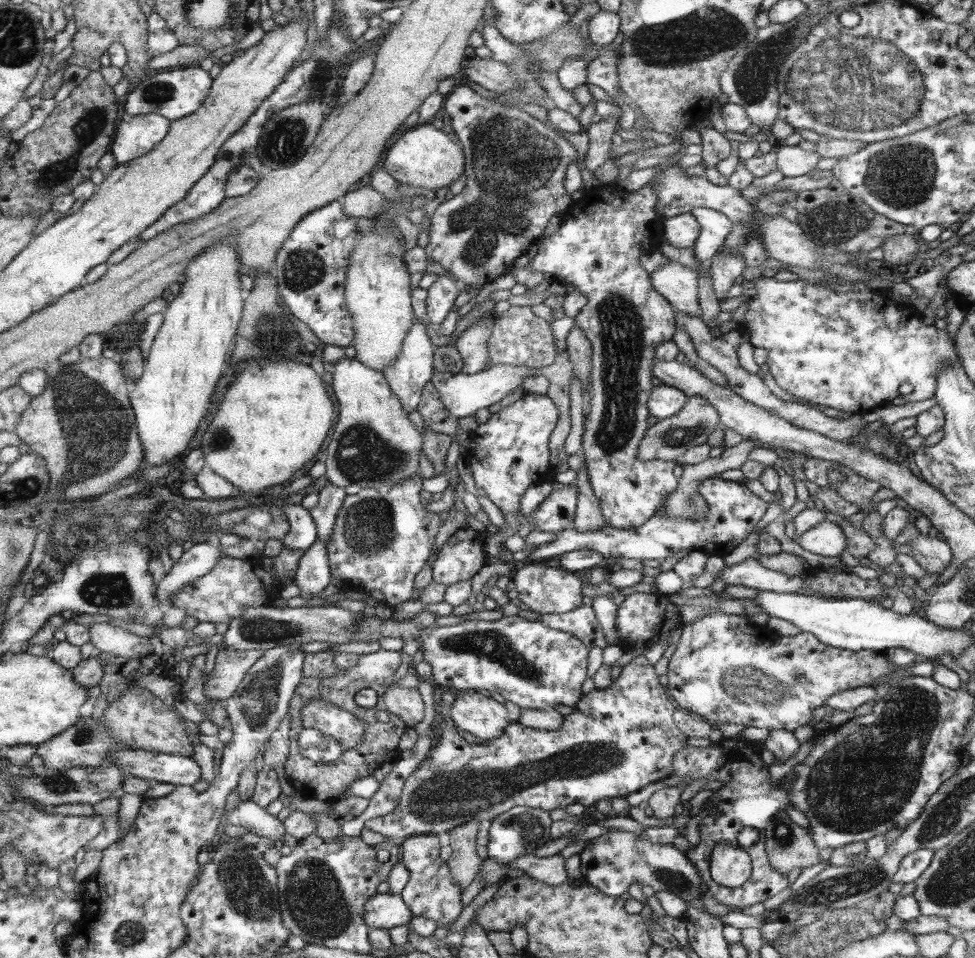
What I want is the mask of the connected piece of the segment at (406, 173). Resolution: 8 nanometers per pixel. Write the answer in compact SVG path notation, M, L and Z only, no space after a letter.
M426 122L405 129L404 133L396 138L388 147L382 168L398 183L420 186L436 192L440 187L450 186L456 182L460 175L465 173L466 162L465 154L456 140L442 129Z

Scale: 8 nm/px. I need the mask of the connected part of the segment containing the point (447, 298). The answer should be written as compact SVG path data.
M449 274L438 275L436 281L427 289L428 323L437 327L448 312L454 308L454 302L462 288Z

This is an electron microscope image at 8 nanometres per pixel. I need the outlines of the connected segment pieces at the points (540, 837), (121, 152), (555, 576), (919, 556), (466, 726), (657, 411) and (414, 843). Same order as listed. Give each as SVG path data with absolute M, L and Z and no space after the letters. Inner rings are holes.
M515 807L506 810L491 821L489 842L486 846L489 856L494 858L498 864L510 864L526 852L535 852L537 848L552 839L550 836L550 824L552 822L550 815L542 809Z
M124 112L115 144L111 146L117 164L126 164L151 152L170 132L171 121L158 113L131 115Z
M520 564L511 576L519 595L517 599L524 602L529 610L540 614L564 614L582 606L582 586L584 582L576 572L564 569L548 568L540 564Z
M920 533L907 544L910 546L910 556L928 575L940 575L952 562L949 543L938 537L930 538Z
M456 690L456 700L448 714L460 730L487 741L502 736L510 725L504 706L479 692Z
M663 384L652 389L651 400L647 406L651 410L652 416L662 420L678 414L682 410L682 406L686 404L686 400L688 400L688 395L684 391Z
M434 834L412 836L400 844L401 863L410 871L410 878L400 896L412 912L413 917L424 916L434 920L438 926L453 924L460 914L464 914L464 894L462 888L452 880L448 860L440 856L440 838Z

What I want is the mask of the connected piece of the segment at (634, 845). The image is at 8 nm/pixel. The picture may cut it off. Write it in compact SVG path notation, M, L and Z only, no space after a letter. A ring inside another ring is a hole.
M608 828L606 834L588 842L579 857L580 871L585 882L598 887L607 895L624 895L635 881L641 886L652 886L656 891L672 892L686 904L690 901L699 902L700 894L707 891L702 884L700 870L694 865L692 858L686 858L686 853L674 848L673 844L650 842L646 834L638 836L635 832Z

